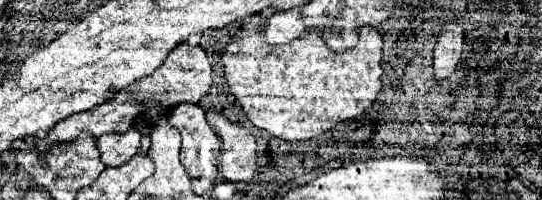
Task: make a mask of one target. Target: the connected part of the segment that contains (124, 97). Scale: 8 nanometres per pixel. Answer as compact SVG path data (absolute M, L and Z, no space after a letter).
M182 42L168 54L164 64L156 68L152 76L140 78L122 90L114 90L114 98L110 98L108 102L100 106L94 106L86 112L78 112L64 118L64 122L58 122L56 128L52 128L46 138L34 140L34 146L36 150L44 150L48 142L64 142L68 138L76 138L80 130L88 130L96 138L102 134L124 134L128 128L132 128L132 122L136 120L136 116L144 114L152 106L168 108L168 106L178 106L184 102L198 104L208 94L210 84L212 84L212 66L208 62L206 52L200 46L190 46L188 42Z

